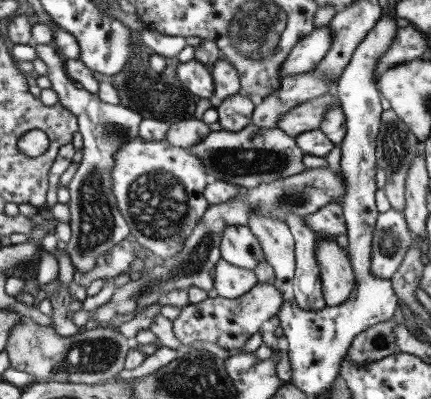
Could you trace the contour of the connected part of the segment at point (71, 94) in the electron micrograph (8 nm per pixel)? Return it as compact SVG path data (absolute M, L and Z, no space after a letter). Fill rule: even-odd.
M40 44L40 46L33 46L36 50L38 59L48 67L48 81L52 84L52 89L56 96L58 96L58 103L62 108L66 108L77 121L77 132L80 133L82 138L82 156L78 163L76 172L72 180L67 186L69 192L68 210L69 210L69 227L71 230L70 240L65 244L64 253L67 252L70 257L74 271L78 269L83 273L91 269L95 265L95 260L104 255L109 248L114 244L118 244L120 240L124 240L128 236L129 230L125 220L121 217L116 207L116 201L112 195L112 181L109 177L109 168L113 165L113 152L126 141L136 138L138 133L138 126L141 122L140 114L125 108L124 106L101 102L97 95L89 94L86 90L76 87L74 82L66 77L62 68L62 57L54 49L48 45Z

